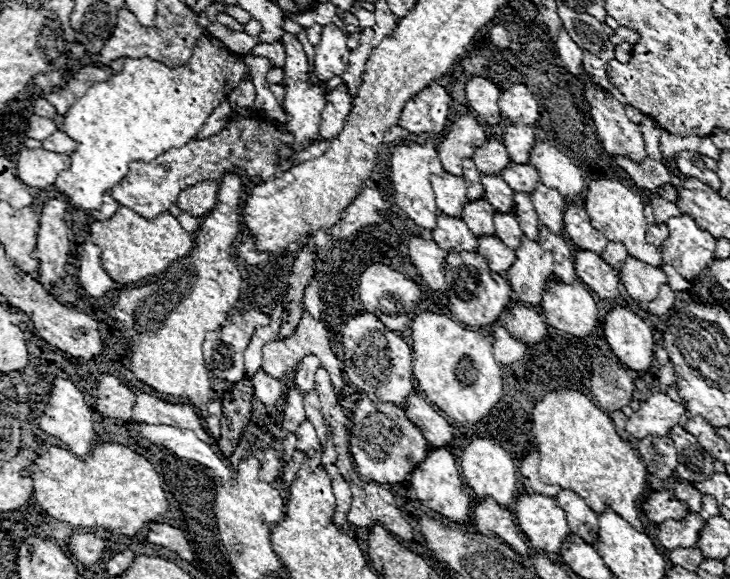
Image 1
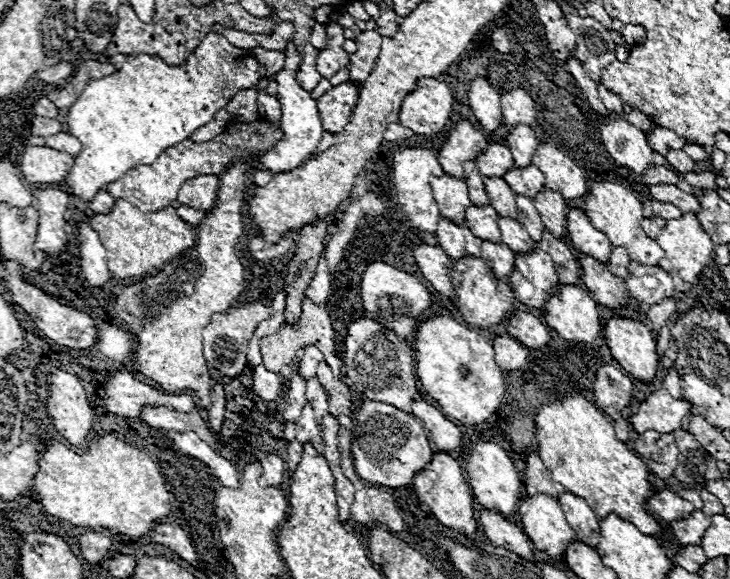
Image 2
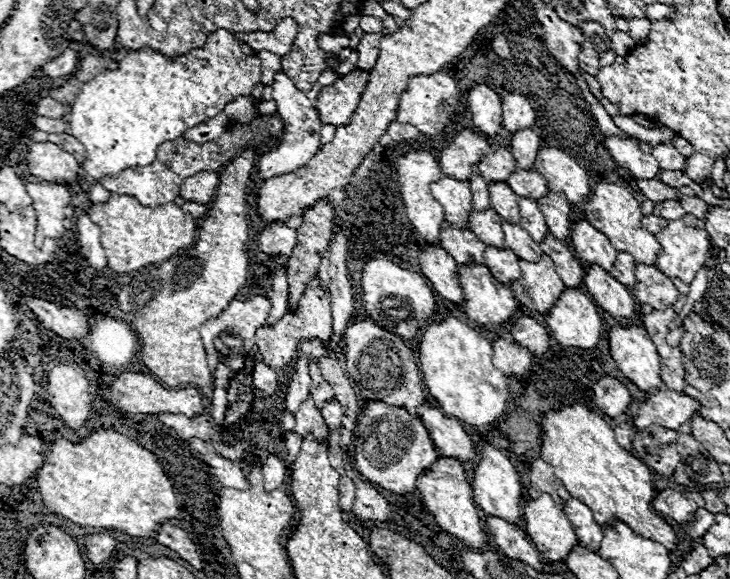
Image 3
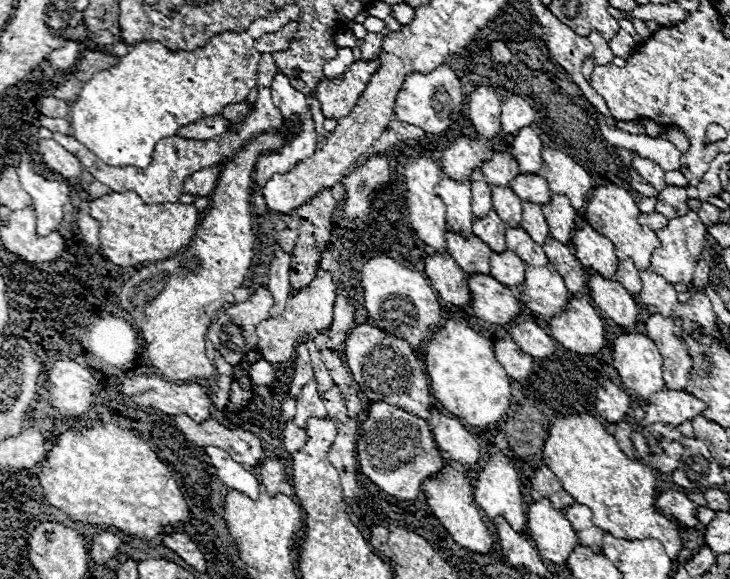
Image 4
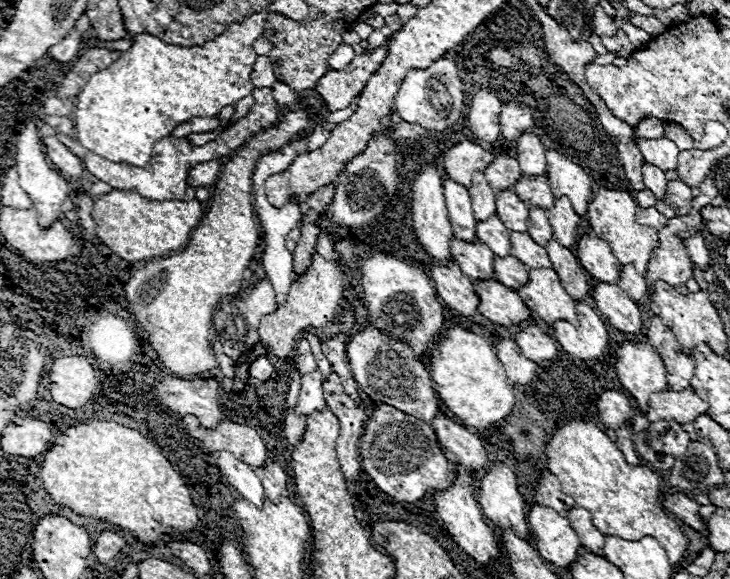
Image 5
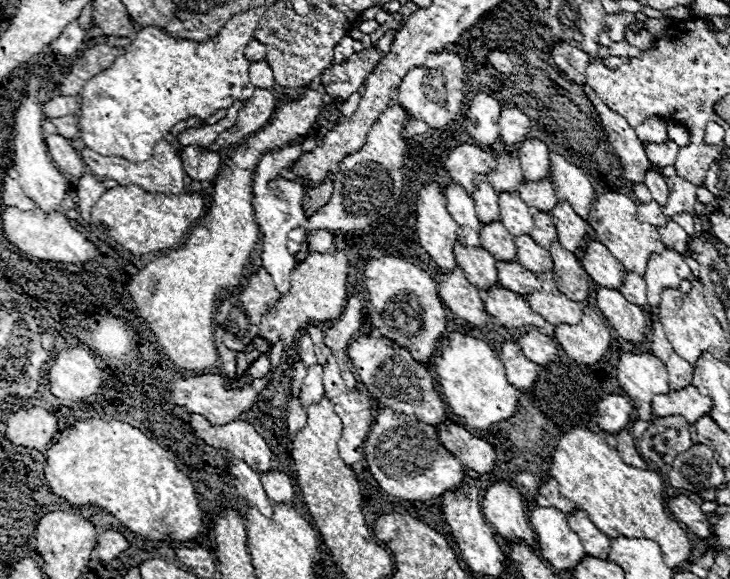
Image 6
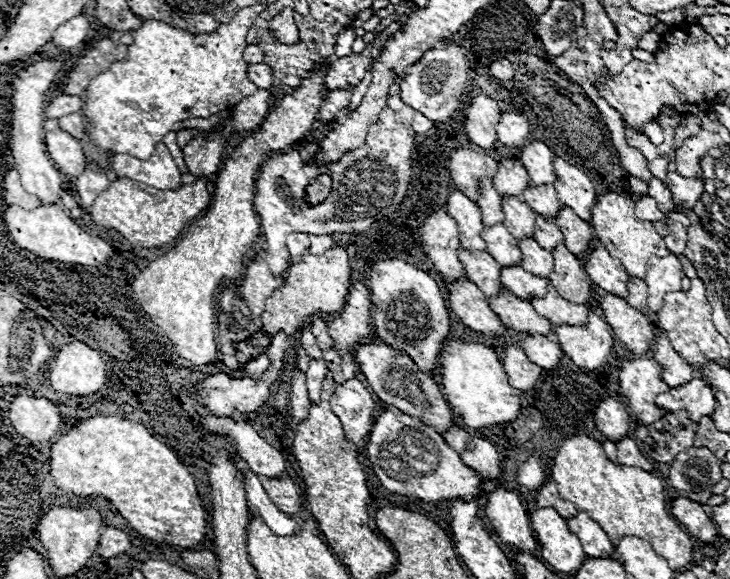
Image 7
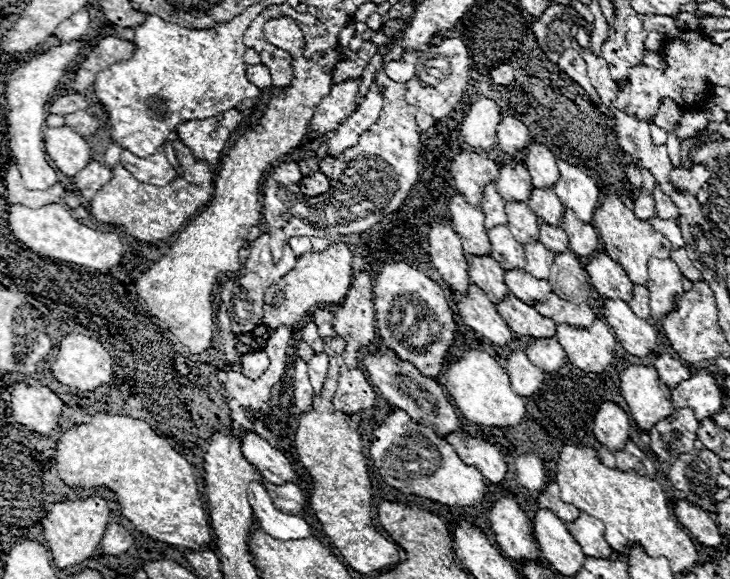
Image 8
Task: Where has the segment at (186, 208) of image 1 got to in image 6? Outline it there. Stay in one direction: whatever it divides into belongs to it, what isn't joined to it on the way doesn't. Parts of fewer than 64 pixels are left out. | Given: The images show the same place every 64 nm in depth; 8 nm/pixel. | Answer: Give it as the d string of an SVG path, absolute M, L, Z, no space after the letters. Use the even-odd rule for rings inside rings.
M186 146L184 148L184 168L186 168L186 174L196 180L196 182L212 182L218 172L220 172L220 156L210 152L202 152L204 148L200 146Z

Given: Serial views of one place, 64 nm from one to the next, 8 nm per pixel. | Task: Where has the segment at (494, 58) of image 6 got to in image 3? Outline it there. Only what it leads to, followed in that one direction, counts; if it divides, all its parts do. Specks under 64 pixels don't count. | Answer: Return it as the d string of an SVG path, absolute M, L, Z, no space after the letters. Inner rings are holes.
M496 34L494 40L492 40L492 50L502 56L502 58L508 58L510 56L510 46L508 46L508 40L504 34Z

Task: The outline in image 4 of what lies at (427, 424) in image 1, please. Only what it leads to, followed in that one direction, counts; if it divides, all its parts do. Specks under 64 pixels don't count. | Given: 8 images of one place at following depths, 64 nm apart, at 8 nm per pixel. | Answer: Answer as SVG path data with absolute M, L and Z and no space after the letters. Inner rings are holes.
M434 408L426 422L444 460L456 460L462 464L474 464L480 460L480 444L458 422L458 418L448 418Z

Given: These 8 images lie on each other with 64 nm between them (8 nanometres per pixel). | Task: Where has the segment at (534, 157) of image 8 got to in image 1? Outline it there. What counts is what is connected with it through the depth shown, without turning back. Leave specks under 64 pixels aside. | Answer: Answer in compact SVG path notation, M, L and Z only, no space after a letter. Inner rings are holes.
M518 122L518 124L506 124L502 144L506 152L510 152L510 160L514 164L526 164L530 156L530 148L536 144L536 140L534 140L532 128Z

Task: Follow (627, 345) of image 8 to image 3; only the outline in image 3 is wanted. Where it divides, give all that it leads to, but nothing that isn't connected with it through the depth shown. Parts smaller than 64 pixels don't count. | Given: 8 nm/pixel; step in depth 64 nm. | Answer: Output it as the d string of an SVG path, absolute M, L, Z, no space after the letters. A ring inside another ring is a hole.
M598 264L586 266L584 284L592 300L610 316L614 316L616 320L632 316L634 300L630 290L622 282L618 282L614 276L610 276L604 268L600 268Z

